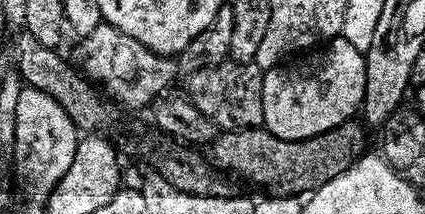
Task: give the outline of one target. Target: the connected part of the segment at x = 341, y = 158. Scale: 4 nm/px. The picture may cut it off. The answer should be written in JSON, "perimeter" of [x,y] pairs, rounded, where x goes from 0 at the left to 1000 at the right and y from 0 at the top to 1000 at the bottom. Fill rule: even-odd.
{"perimeter":[[[828,551],[807,579],[784,589],[744,636],[715,654],[664,654],[621,593],[572,598],[553,612],[518,612],[492,678],[492,743],[508,785],[527,808],[553,799],[572,841],[593,841],[621,902],[640,916],[692,916],[744,897],[765,850],[793,832],[812,794],[833,785],[835,752],[856,724],[854,687],[864,673],[864,636],[854,621],[856,584]]]}

